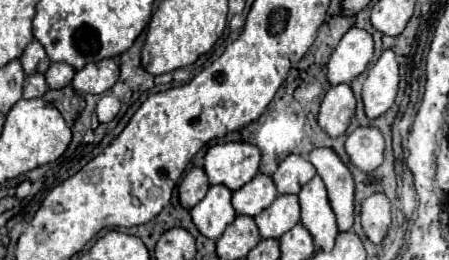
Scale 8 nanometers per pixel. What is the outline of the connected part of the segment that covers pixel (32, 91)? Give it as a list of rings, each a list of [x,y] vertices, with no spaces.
[[[27,75],[25,77],[25,87],[23,87],[23,97],[33,99],[33,97],[43,97],[47,91],[47,81],[45,75]]]

